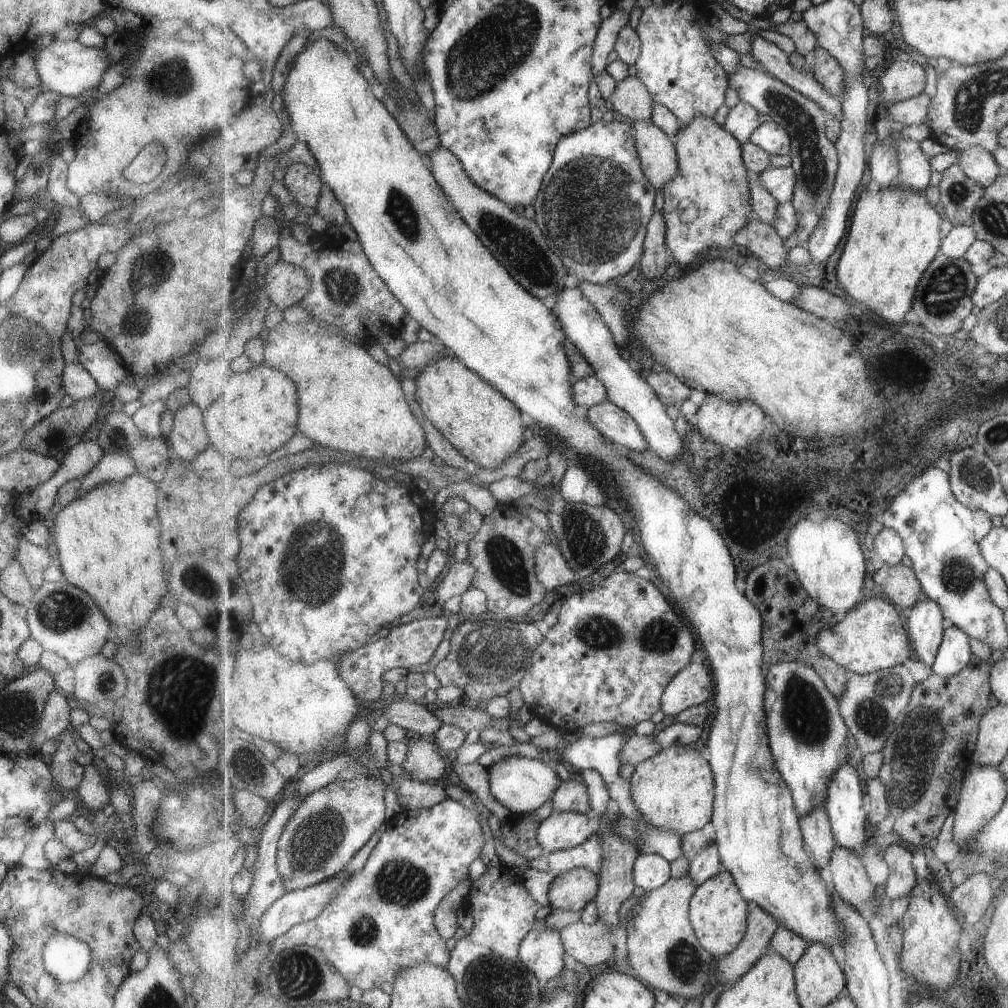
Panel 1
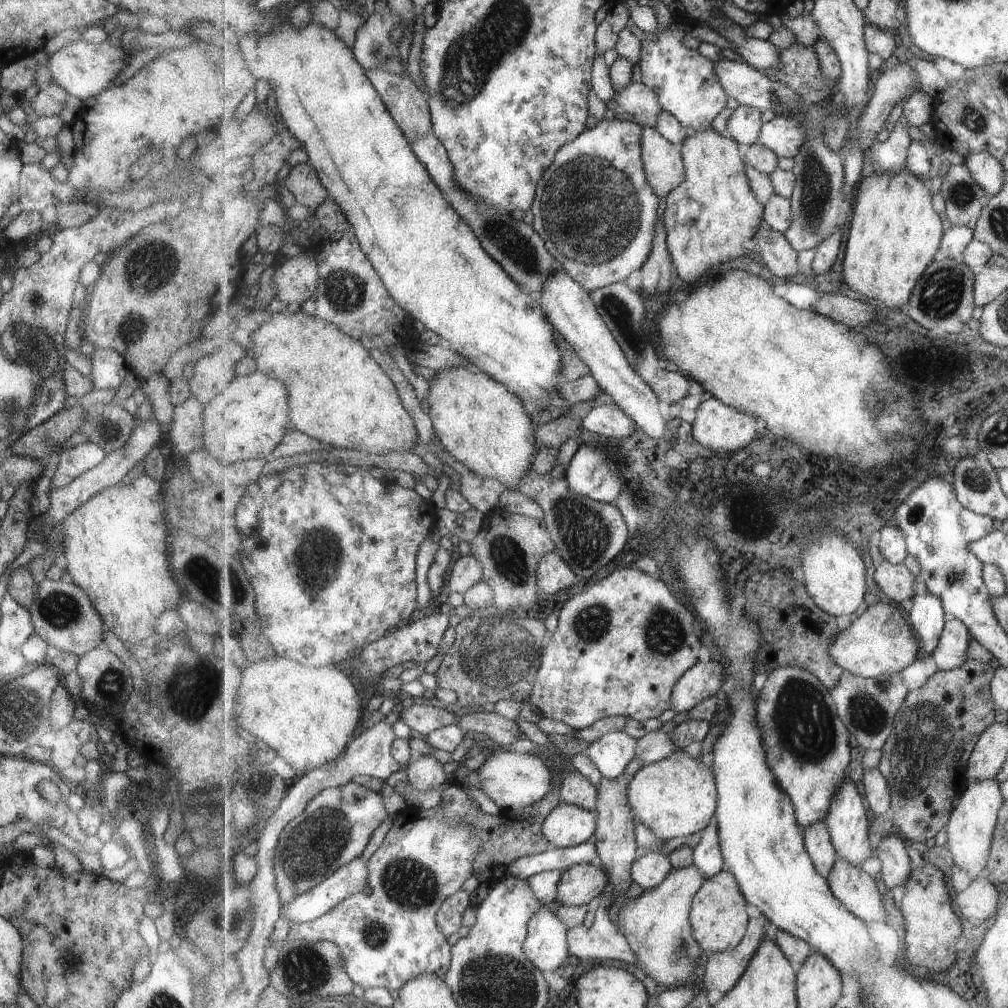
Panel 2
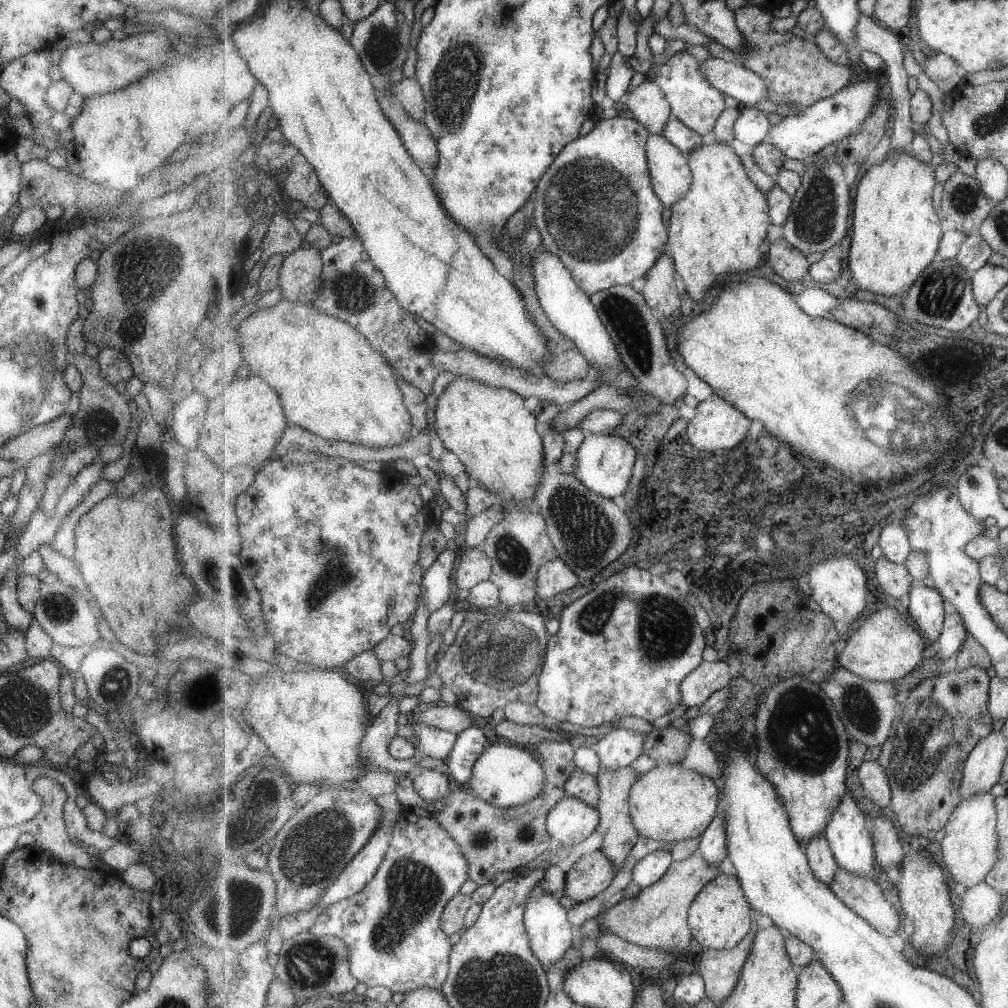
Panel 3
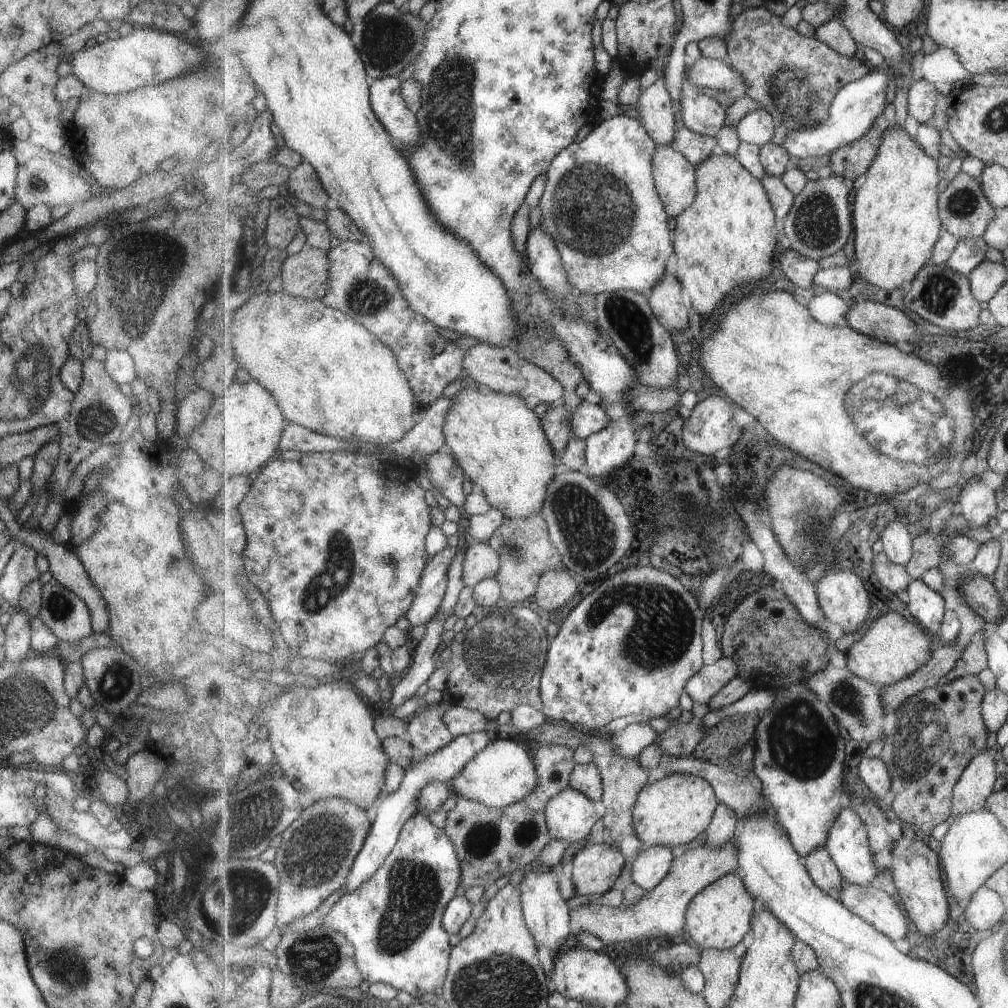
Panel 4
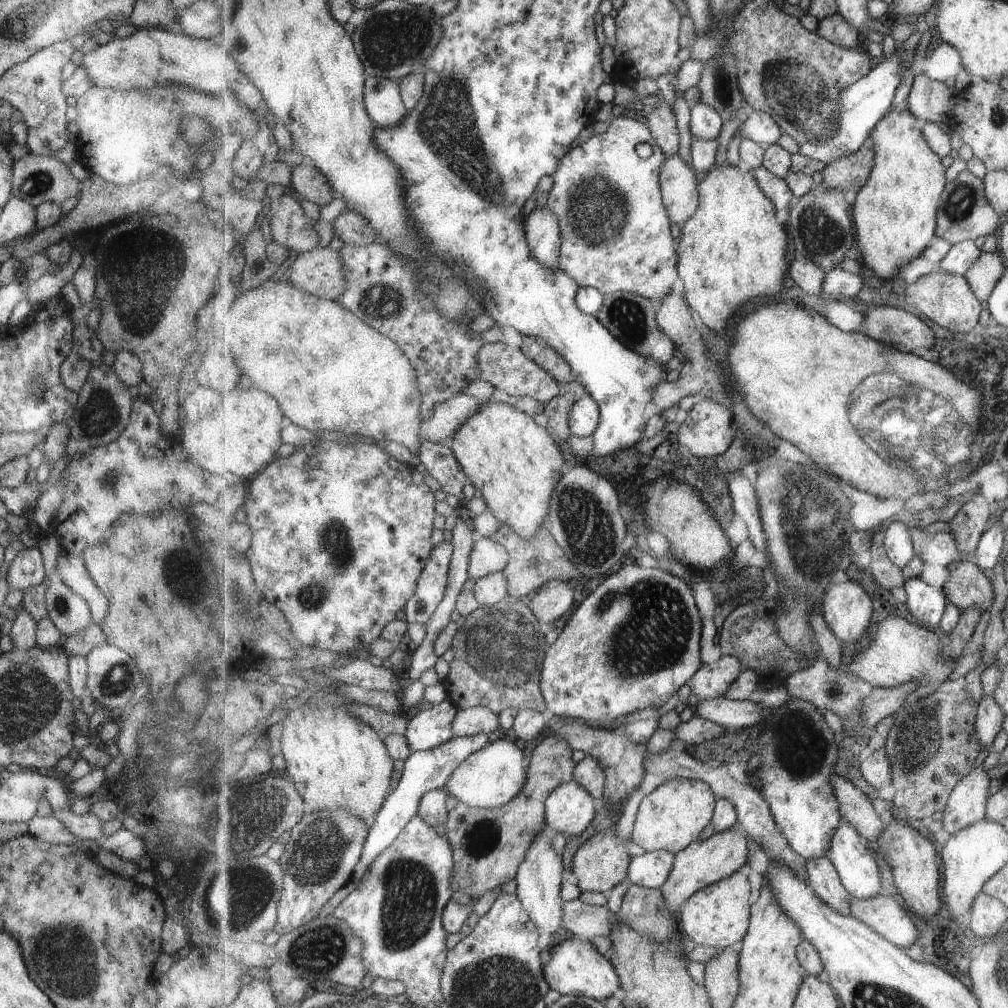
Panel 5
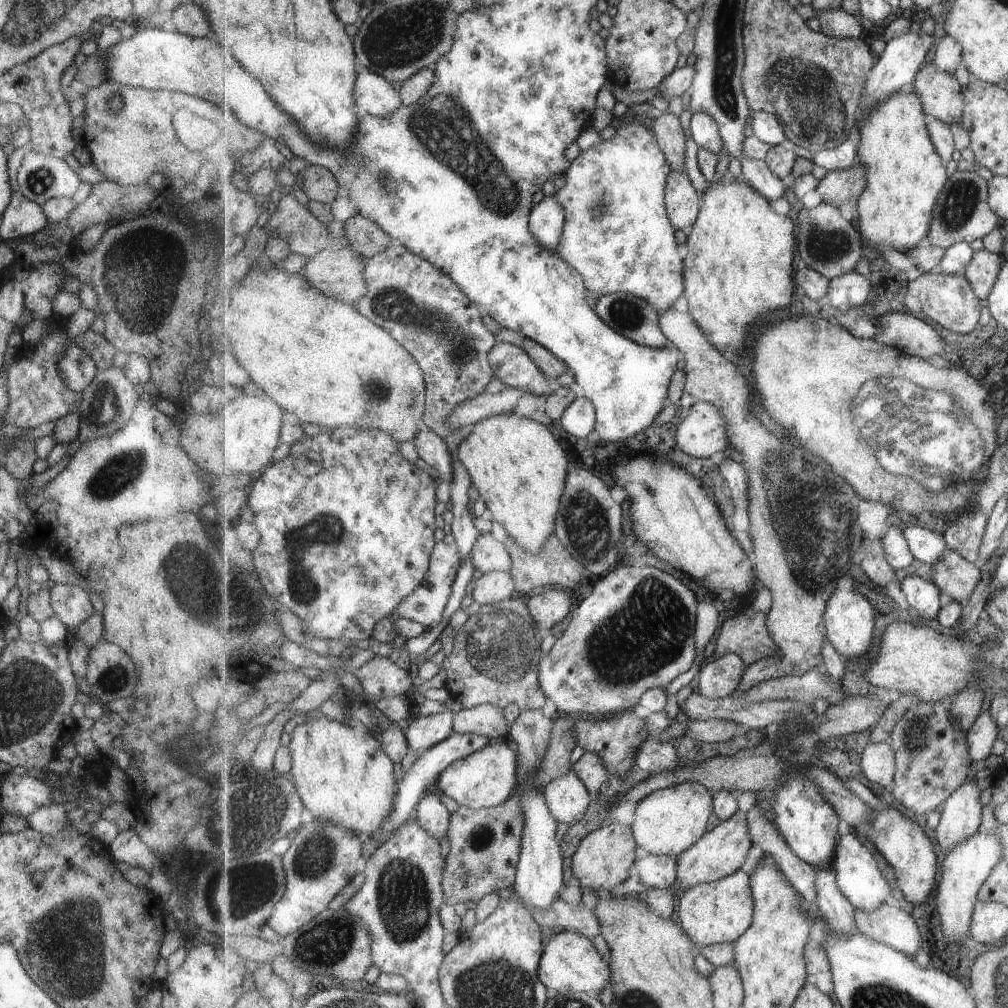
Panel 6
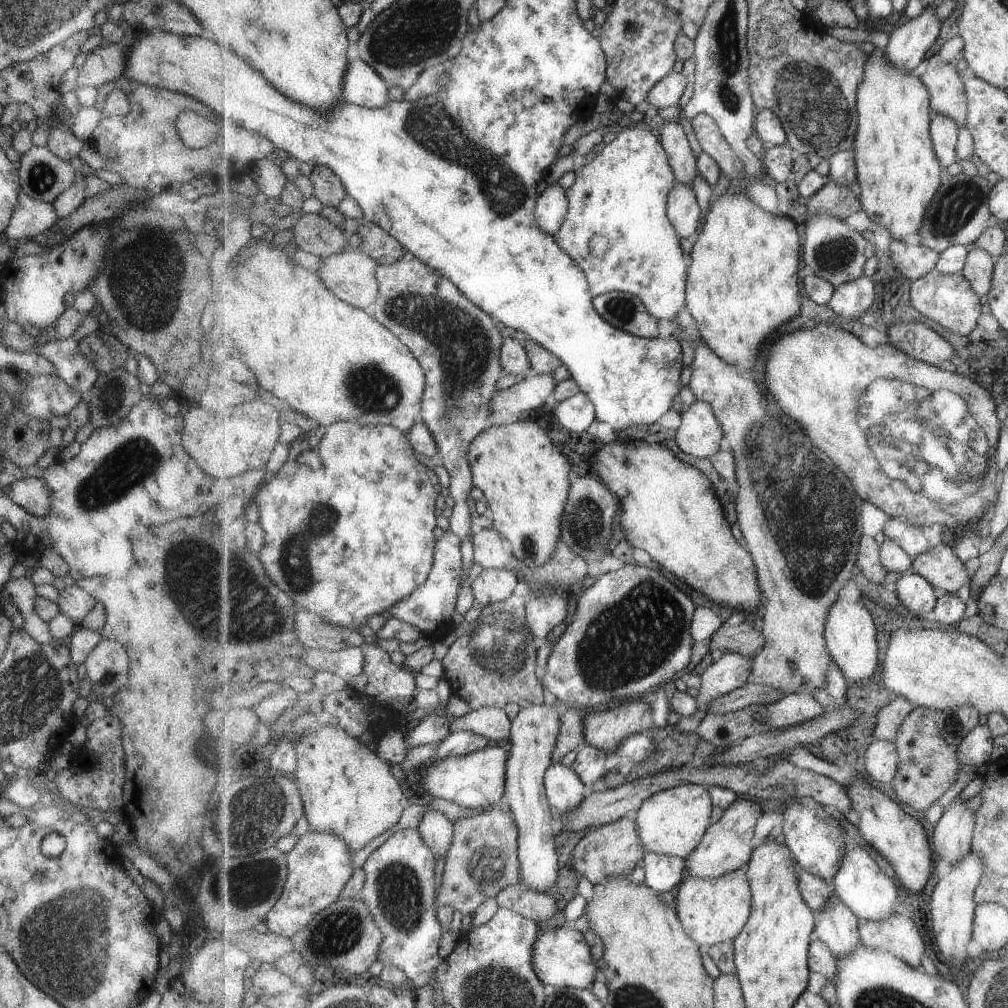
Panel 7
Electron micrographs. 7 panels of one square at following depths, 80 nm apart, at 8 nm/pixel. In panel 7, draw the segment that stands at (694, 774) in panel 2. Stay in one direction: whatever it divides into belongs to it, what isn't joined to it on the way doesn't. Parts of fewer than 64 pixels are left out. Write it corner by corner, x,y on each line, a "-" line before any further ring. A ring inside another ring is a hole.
683,783
651,795
642,802
636,816
639,834
647,852
687,860
697,850
708,828
713,824
711,814
714,805
708,787
695,783

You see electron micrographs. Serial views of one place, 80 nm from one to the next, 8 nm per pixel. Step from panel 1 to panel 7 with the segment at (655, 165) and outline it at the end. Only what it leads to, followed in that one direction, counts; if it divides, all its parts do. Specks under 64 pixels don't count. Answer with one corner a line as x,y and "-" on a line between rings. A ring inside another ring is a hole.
677,183
668,198
668,217
680,238
689,238
697,232
701,220
701,206
690,186

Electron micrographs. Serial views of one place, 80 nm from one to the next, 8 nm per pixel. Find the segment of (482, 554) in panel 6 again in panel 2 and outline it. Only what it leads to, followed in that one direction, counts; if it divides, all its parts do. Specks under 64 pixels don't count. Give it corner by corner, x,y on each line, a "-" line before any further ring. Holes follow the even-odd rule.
473,554
459,557
452,567
447,587
448,594
461,592
465,594
470,588
484,580
484,566

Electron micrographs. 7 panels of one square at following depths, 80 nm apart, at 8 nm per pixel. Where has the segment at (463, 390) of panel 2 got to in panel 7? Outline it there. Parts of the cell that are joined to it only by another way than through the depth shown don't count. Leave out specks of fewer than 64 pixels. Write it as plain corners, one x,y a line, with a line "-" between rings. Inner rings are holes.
522,417
517,423
506,427
491,425
482,432
469,447
474,484
486,496
487,504
493,511
495,528
505,538
509,549
518,561
536,569
546,565
558,551
562,540
562,522
570,488
574,466
555,448
542,423

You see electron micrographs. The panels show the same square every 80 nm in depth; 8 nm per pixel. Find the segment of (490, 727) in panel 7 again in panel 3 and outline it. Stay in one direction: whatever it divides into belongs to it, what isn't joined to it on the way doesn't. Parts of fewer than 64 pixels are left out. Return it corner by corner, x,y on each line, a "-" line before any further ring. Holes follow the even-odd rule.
427,706
425,710
419,709
416,715
411,715
411,722
414,725
423,724
445,731
455,732
461,735
461,732
471,728
475,724
473,715
467,713
461,706

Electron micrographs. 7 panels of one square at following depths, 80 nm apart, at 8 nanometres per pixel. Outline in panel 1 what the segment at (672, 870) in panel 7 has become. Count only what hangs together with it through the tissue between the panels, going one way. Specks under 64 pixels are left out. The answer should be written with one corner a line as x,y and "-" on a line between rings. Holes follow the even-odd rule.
640,853
634,862
634,881
646,891
663,886
671,878
671,862
655,853

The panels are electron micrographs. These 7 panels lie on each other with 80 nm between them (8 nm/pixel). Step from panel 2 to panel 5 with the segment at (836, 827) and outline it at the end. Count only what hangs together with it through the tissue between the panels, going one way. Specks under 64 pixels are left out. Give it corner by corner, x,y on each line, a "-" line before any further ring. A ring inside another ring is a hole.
843,819
837,828
837,833
833,836
829,852
827,852
827,857
835,864
835,868
841,876
843,886
849,890
851,896
857,896
857,898
873,898
884,892
882,876
885,874
879,873
877,860
873,858
870,848
872,848
872,844
861,835
861,830
857,826
853,826
853,822

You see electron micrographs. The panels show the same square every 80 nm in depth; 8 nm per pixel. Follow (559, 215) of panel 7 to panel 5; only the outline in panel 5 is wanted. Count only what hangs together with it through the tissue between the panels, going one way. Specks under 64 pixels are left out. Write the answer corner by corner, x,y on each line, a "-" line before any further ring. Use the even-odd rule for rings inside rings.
545,205
528,214
526,235
533,254
546,267
559,267
562,250
562,230
558,214

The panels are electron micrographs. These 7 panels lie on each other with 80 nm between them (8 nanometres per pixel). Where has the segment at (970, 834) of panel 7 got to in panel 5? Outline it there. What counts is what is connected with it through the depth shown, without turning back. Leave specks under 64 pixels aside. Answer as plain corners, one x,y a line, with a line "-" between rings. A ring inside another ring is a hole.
983,766
973,768
973,772
967,774
955,786
948,806
942,812
943,830
949,835
979,822
981,818
986,818
986,807
991,796
989,795
991,776
987,776
988,770

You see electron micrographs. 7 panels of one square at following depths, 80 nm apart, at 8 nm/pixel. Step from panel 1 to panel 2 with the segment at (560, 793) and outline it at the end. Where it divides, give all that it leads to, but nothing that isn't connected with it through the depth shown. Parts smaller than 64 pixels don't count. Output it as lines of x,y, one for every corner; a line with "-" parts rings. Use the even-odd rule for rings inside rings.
571,770
562,780
562,802
573,803
596,812
598,788
577,770

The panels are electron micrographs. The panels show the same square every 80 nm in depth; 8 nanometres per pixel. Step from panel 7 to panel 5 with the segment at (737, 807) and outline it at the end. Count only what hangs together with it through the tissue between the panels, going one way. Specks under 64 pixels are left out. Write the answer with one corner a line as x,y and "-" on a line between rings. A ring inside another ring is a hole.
730,828
725,832
714,832
708,839
695,841
685,850
675,854
671,874
660,888
665,893
666,908
664,911
669,918
672,918
673,913
677,913
679,918
684,904
696,892
736,873
747,862
751,845
752,843
747,836
741,834
735,828

